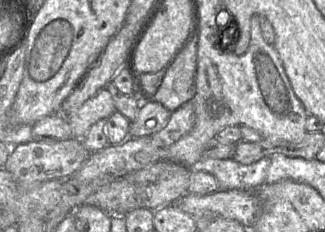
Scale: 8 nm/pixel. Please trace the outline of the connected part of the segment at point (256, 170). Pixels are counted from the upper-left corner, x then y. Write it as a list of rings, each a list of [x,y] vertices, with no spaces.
[[[269,156],[246,165],[232,158],[202,158],[194,168],[212,174],[218,181],[219,190],[256,189],[265,184],[270,163]]]

